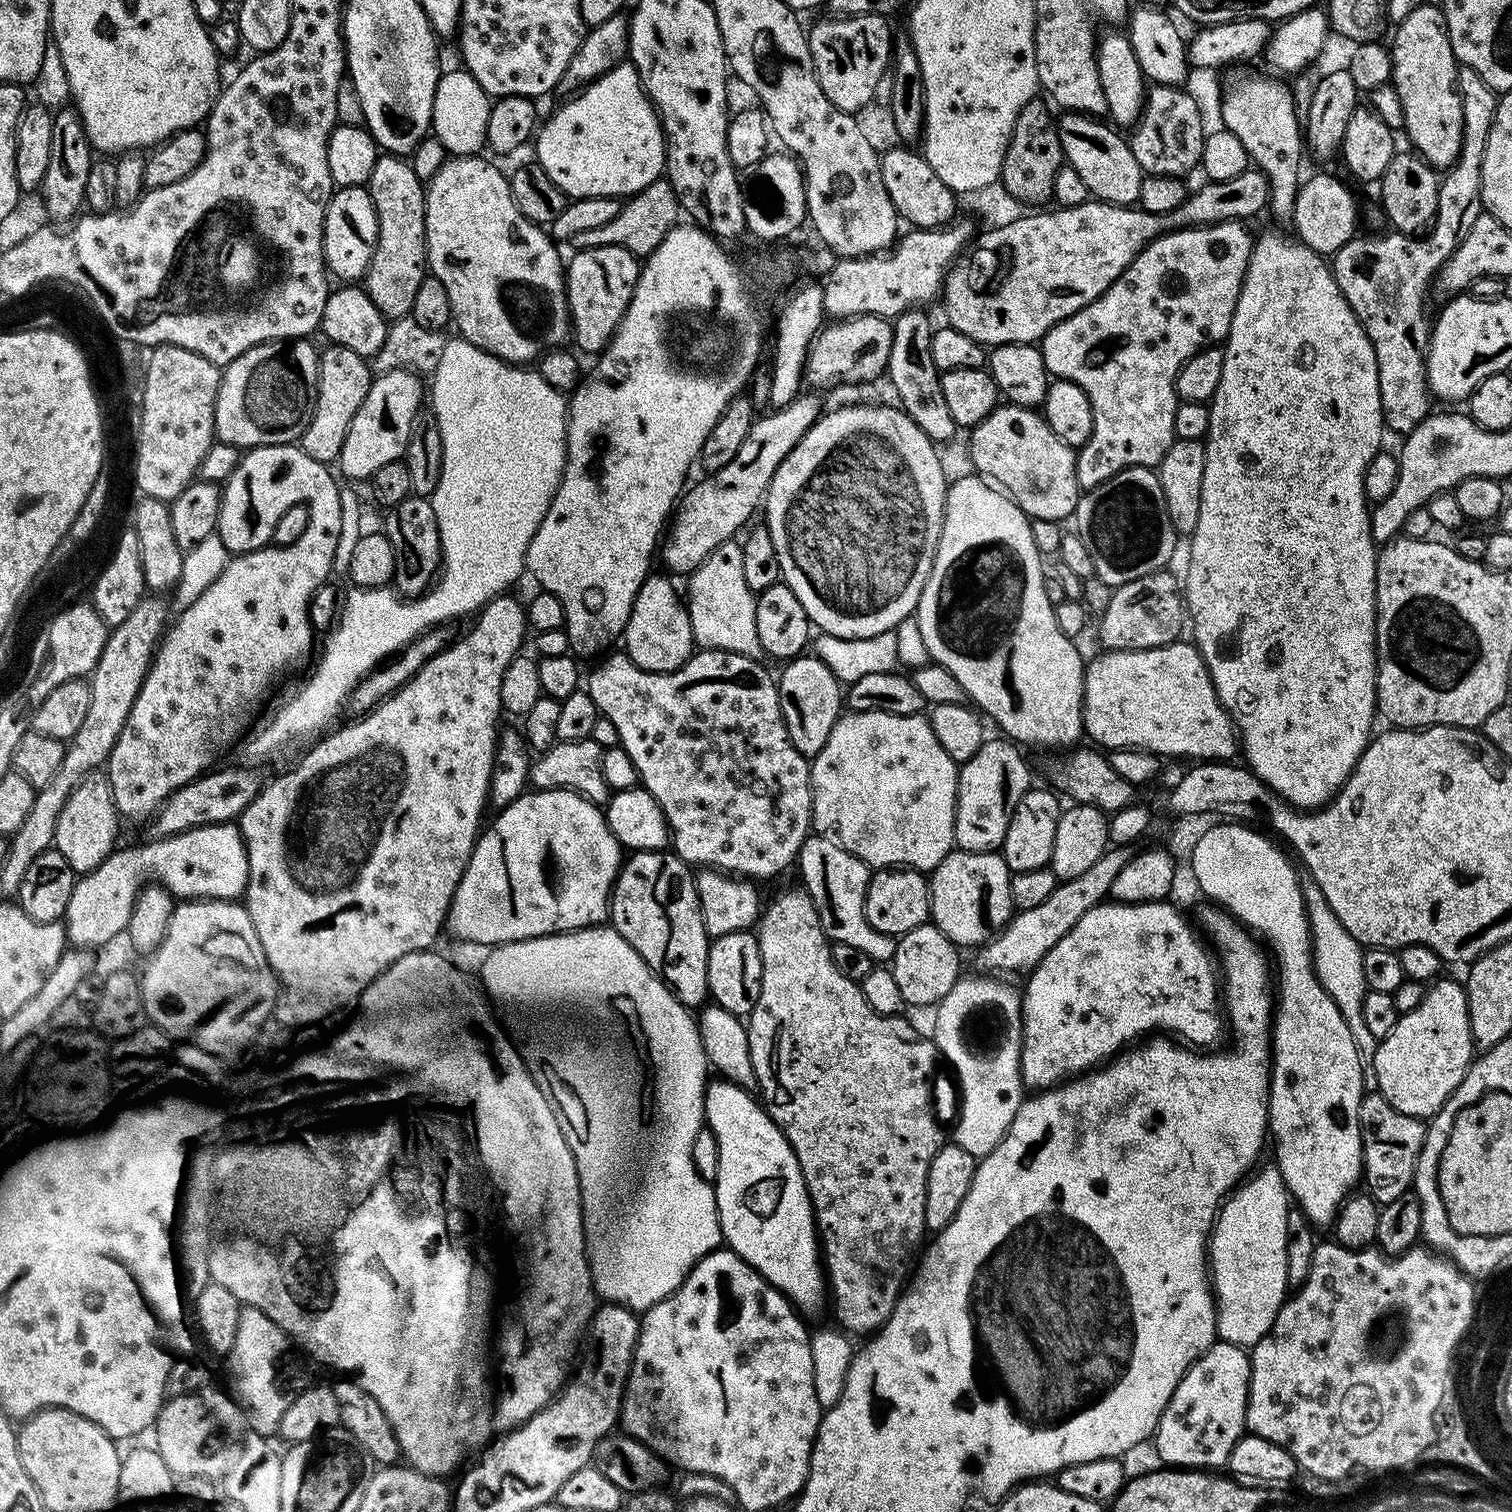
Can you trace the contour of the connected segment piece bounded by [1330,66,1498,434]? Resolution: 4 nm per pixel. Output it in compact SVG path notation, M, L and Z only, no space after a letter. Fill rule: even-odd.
M1463 66L1456 69L1456 90L1462 102L1462 150L1452 167L1443 173L1438 194L1436 218L1427 234L1419 238L1403 236L1395 230L1388 230L1385 236L1353 236L1346 246L1339 248L1330 260L1332 276L1338 282L1350 310L1366 330L1374 346L1374 358L1378 362L1378 390L1382 402L1382 414L1387 431L1407 434L1430 415L1428 400L1428 373L1426 371L1426 353L1430 339L1430 316L1424 313L1424 299L1428 296L1428 287L1433 287L1436 273L1448 261L1450 254L1466 238L1470 226L1482 215L1480 187L1482 186L1482 154L1486 154L1486 142L1490 142L1490 126L1494 122L1498 94L1473 68Z

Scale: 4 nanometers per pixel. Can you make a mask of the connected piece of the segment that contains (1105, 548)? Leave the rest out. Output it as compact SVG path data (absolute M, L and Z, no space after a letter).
M1127 468L1096 488L1087 489L1076 507L1075 520L1075 531L1082 538L1086 550L1090 550L1090 558L1094 558L1095 579L1113 586L1134 582L1134 578L1146 578L1146 574L1167 569L1176 552L1178 533L1166 510L1160 477L1150 468Z

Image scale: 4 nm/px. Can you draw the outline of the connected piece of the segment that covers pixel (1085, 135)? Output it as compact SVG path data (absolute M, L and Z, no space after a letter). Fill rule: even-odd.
M1064 112L1061 117L1058 131L1067 167L1078 170L1082 182L1086 182L1089 193L1095 199L1118 205L1135 205L1140 199L1142 173L1132 153L1131 143L1125 137L1123 140L1115 127L1107 123L1104 125L1103 119L1078 112Z

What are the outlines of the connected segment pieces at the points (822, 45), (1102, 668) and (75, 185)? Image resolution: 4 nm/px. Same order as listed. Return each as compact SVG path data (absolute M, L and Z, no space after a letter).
M874 14L828 19L807 29L812 65L822 94L826 94L838 110L855 114L877 99L876 87L890 68L894 31L885 17Z
M1177 642L1137 652L1101 651L1084 669L1084 730L1093 745L1104 750L1145 748L1156 756L1193 756L1196 762L1228 762L1238 752L1238 733L1221 706L1206 662L1195 643Z
M67 107L53 115L54 139L50 141L50 166L38 189L44 199L47 219L52 222L68 220L79 208L85 207L86 178L90 178L90 166L94 159L94 149L82 126L82 118L75 107Z

